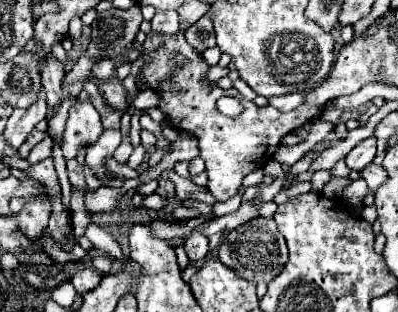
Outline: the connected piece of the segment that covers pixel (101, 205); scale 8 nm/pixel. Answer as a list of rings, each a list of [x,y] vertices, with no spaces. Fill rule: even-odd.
[[[128,179],[121,189],[115,187],[99,187],[95,193],[87,193],[85,197],[85,205],[89,213],[99,213],[99,211],[113,211],[119,207],[119,203],[123,201],[126,192],[130,188],[137,188],[141,184],[140,179]]]

